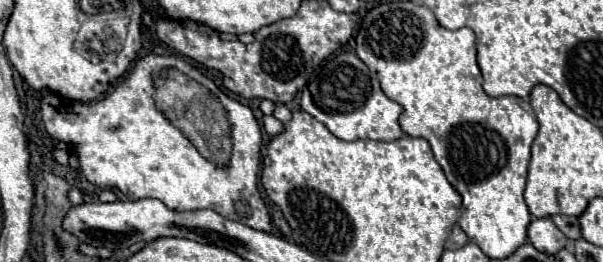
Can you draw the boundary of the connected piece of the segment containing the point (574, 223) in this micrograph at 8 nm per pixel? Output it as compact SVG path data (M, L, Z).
M552 215L550 219L552 219L552 223L554 223L568 239L578 239L578 237L580 237L580 231L578 231L578 219L576 219L576 217Z

